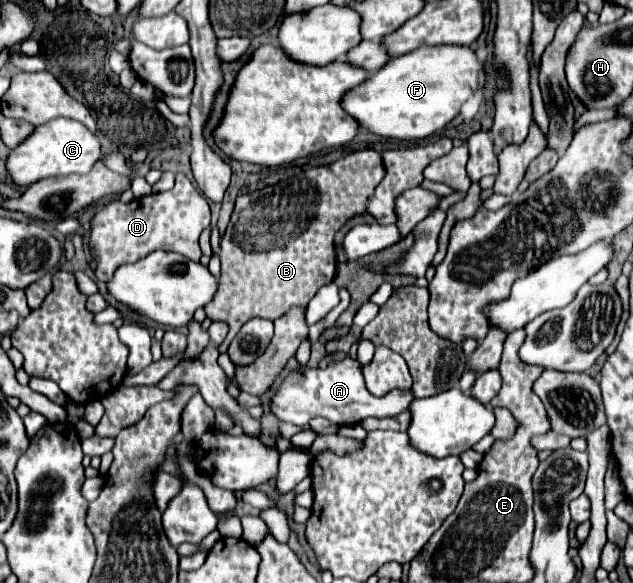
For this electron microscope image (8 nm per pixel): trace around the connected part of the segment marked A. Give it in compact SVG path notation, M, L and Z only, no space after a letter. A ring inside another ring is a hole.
M343 357L341 361L331 361L325 369L297 367L297 371L289 373L271 397L271 413L281 421L289 421L299 427L307 425L315 417L323 417L335 425L357 425L367 417L391 417L407 411L411 401L411 391L391 391L385 397L373 397L365 387L361 363L351 357Z

